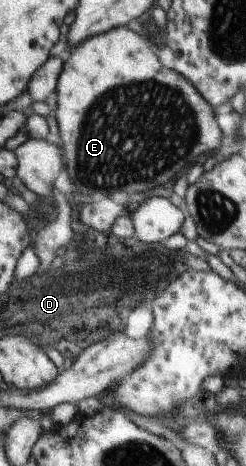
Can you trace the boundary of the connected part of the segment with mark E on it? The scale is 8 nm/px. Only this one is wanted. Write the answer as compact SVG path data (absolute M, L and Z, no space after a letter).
M126 25L93 36L65 55L65 64L55 85L55 116L63 140L64 165L71 184L81 194L98 199L107 198L113 192L129 195L147 192L177 178L179 172L186 172L199 156L221 146L222 132L212 106L184 76L159 61L150 43L144 32L134 32Z

